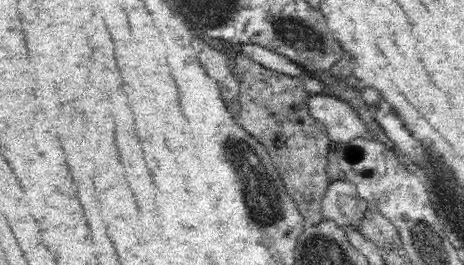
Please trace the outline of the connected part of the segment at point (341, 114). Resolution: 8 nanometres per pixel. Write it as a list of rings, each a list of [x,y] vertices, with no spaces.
[[[324,92],[309,96],[306,104],[310,115],[327,131],[334,146],[368,135],[366,123],[346,101],[330,97]]]

